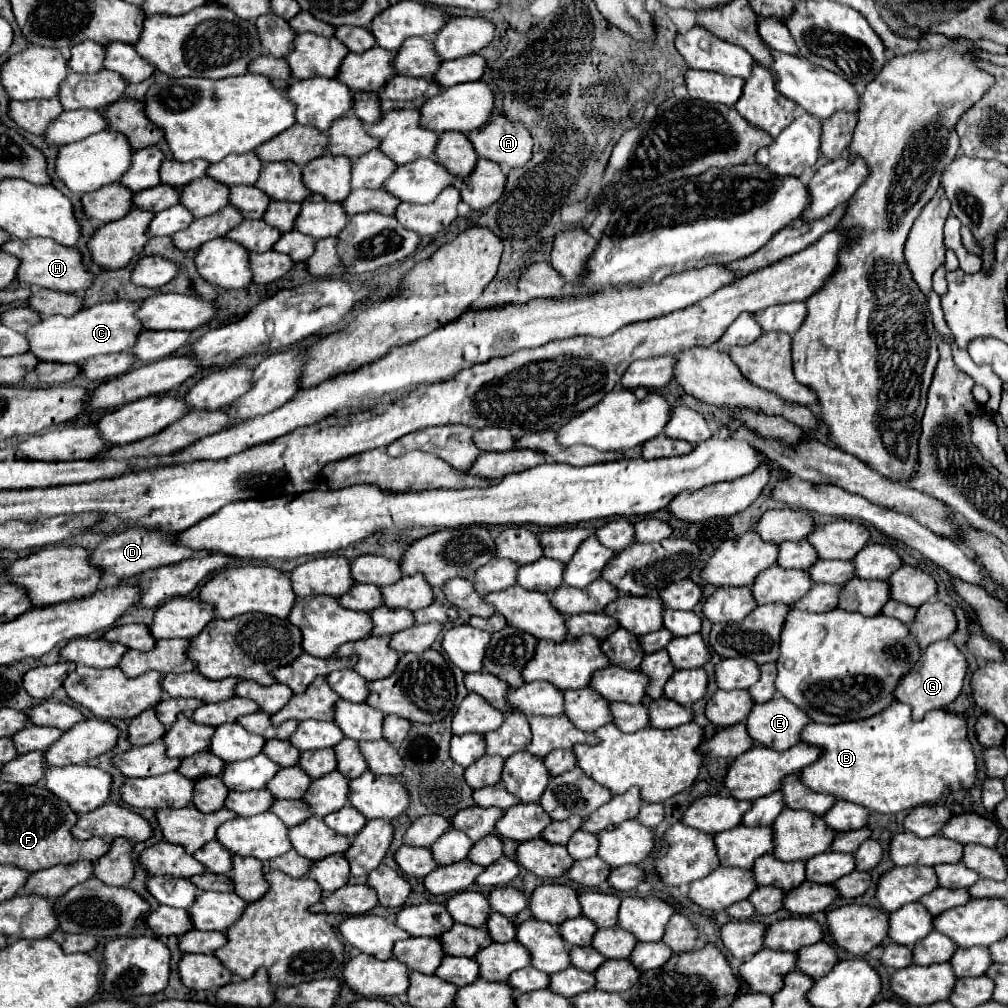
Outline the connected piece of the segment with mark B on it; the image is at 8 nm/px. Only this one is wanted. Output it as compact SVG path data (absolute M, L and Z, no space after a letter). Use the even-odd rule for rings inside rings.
M892 703L888 709L860 721L848 721L838 725L808 723L800 733L800 741L822 749L820 759L802 769L800 781L816 793L862 805L872 813L890 815L908 811L918 805L934 803L952 791L972 787L976 781L976 757L974 747L968 741L966 721L962 719L962 715L952 715L944 709L926 713L922 721L912 721L908 705Z

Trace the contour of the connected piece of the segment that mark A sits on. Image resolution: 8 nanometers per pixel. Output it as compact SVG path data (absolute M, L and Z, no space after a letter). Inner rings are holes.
M498 115L496 121L466 133L476 153L502 167L522 167L532 157L532 137L522 123Z

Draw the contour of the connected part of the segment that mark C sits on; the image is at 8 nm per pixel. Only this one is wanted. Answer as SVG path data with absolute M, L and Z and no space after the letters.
M110 301L98 303L94 307L86 307L72 317L64 315L48 315L42 317L36 325L30 325L26 337L30 343L30 353L38 357L38 361L52 361L52 363L76 363L98 355L109 355L128 351L142 331L142 323L134 317L138 309L138 301Z

